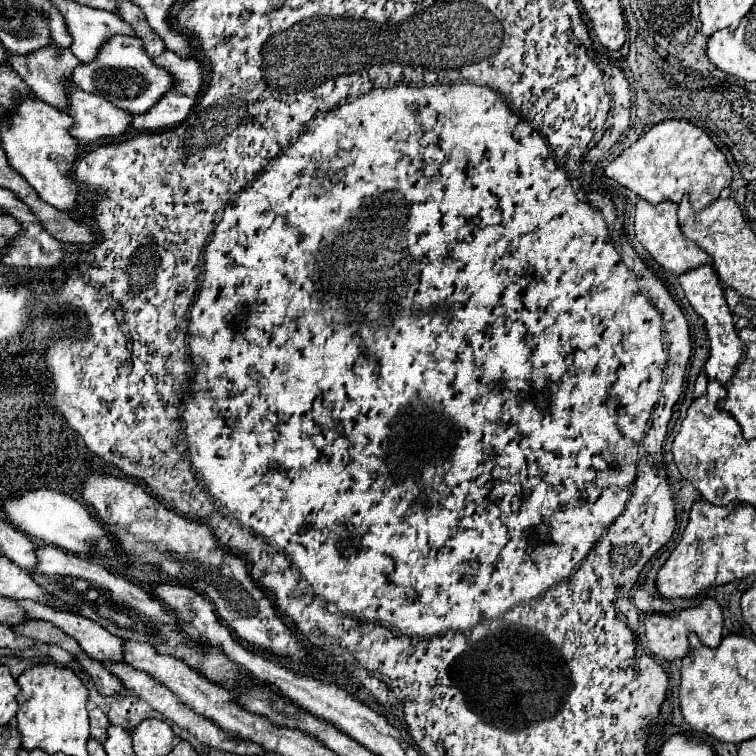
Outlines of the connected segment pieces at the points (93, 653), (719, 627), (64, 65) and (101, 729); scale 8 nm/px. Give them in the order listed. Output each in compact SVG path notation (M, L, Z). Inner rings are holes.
M19 600L19 604L23 604L23 608L31 618L53 622L57 628L73 636L93 660L99 660L99 662L109 660L113 664L123 662L123 640L113 636L93 620L87 620L85 616L73 614L67 610L47 608L47 606L35 604L33 600Z
M637 590L633 594L633 602L641 612L651 612L645 616L645 638L647 638L647 648L651 654L663 658L663 660L677 660L677 658L685 658L689 654L689 634L697 634L703 646L709 648L717 648L721 644L723 638L723 612L719 608L719 604L713 598L705 598L697 608L689 608L689 610L681 610L675 612L675 606L667 600L667 598L659 598L659 596L651 596L645 590Z
M51 46L51 48L39 50L35 54L31 54L31 56L15 56L15 54L11 54L9 64L27 82L27 86L31 88L31 92L39 100L43 100L43 102L47 102L47 104L51 104L53 108L59 108L59 110L63 110L63 108L69 106L69 102L67 102L69 82L73 78L75 66L81 64L81 60L77 60L71 50L63 50L63 48Z
M93 708L89 712L89 720L91 720L91 738L95 738L103 744L107 740L107 726L109 726L107 716L99 708Z

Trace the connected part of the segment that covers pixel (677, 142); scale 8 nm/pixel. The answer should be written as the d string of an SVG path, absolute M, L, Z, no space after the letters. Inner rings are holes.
M663 120L655 124L605 168L605 176L633 190L651 204L659 204L663 200L681 202L687 192L693 206L701 210L719 198L723 186L731 184L731 168L723 152L699 126L693 126L687 120Z

